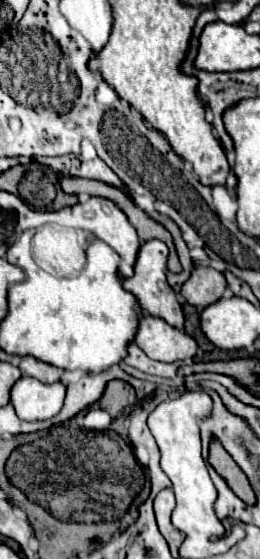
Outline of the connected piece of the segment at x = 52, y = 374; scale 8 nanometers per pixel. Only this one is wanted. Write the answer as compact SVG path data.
M22 357L20 359L20 371L28 377L34 377L42 383L56 383L60 381L64 369L58 369L54 365L48 365L48 363L42 363L42 361L36 361L34 357Z

